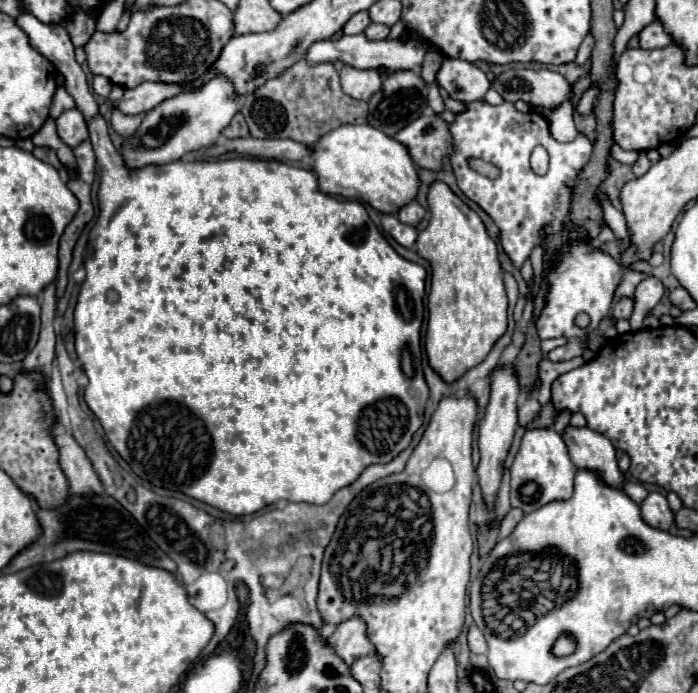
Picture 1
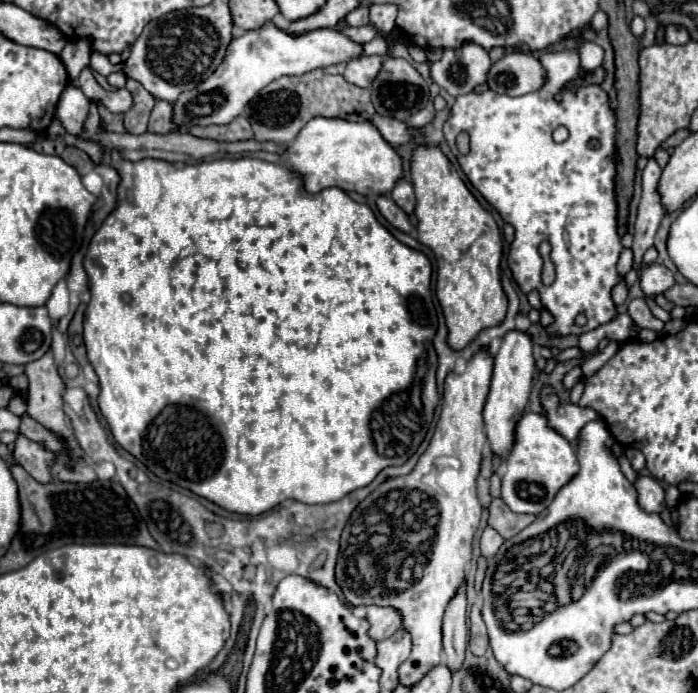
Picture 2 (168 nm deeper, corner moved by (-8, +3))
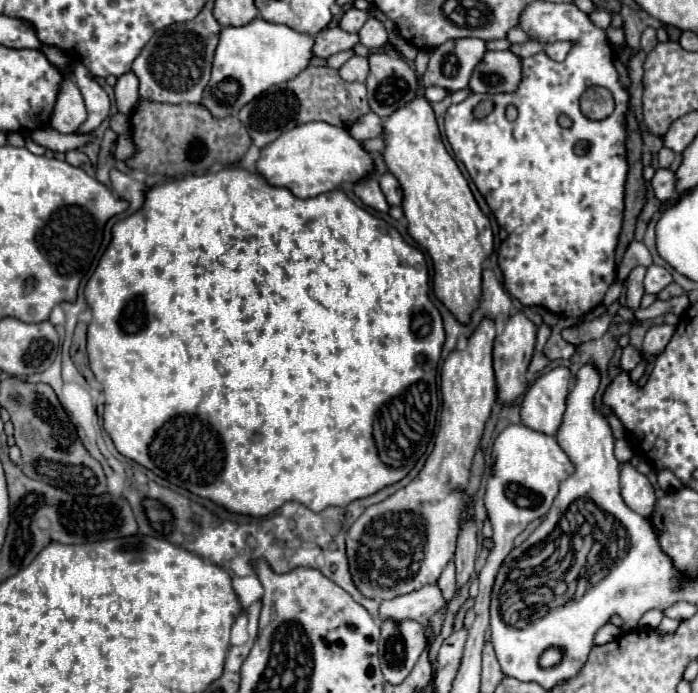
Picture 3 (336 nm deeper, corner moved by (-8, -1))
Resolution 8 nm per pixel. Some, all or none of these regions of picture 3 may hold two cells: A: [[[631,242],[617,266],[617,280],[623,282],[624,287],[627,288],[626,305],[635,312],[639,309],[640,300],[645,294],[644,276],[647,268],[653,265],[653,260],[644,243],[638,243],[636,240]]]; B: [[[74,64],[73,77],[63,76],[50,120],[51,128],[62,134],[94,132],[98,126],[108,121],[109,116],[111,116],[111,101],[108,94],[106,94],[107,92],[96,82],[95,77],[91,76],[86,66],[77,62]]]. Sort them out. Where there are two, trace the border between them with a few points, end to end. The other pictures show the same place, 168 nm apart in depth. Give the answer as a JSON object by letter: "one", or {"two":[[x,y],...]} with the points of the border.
{"A":{"two":[[646,268],[641,264],[636,265],[626,275],[624,282]]},"B":{"two":[[73,77],[72,80],[82,97],[86,111],[85,120],[77,131]]}}

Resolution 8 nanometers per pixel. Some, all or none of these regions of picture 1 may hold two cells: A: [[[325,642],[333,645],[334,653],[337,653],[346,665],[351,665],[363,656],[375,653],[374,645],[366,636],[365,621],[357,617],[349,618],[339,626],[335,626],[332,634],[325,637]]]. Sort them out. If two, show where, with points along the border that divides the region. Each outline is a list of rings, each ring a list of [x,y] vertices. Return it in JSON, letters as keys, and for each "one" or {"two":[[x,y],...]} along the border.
{"A":"one"}

